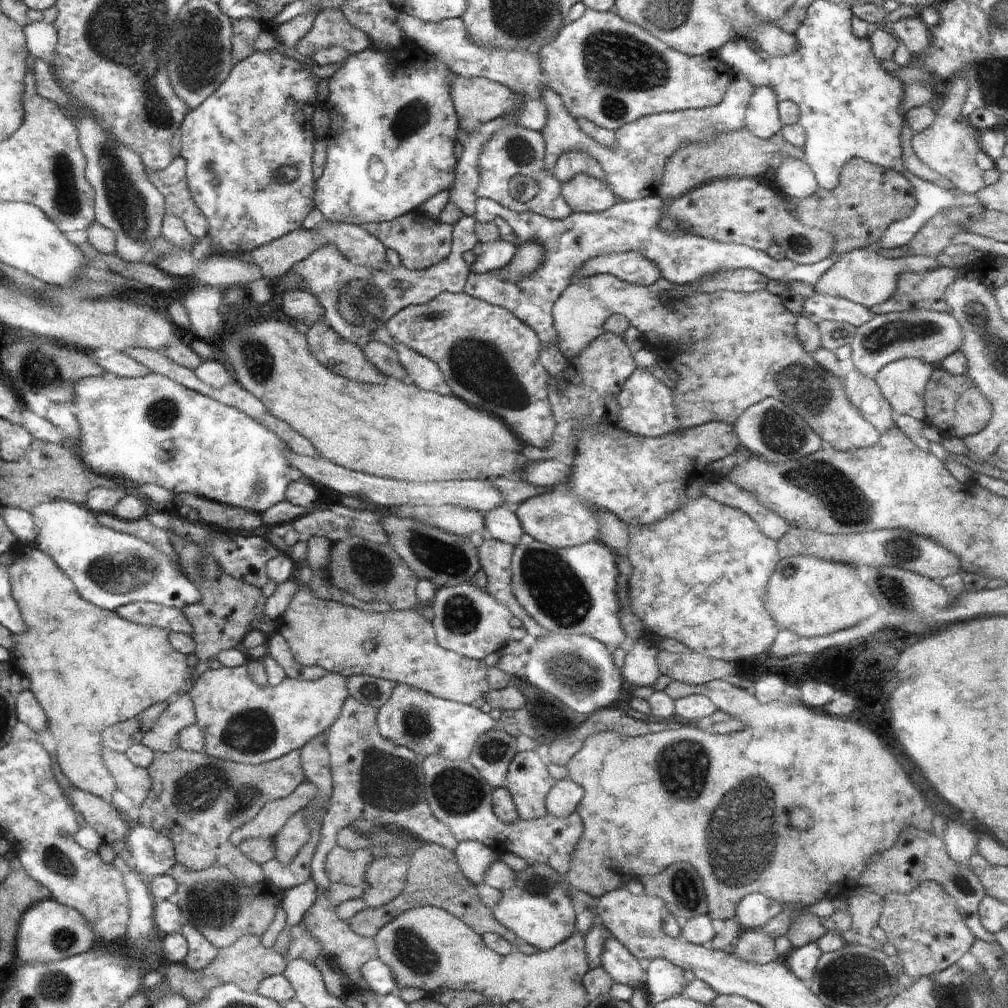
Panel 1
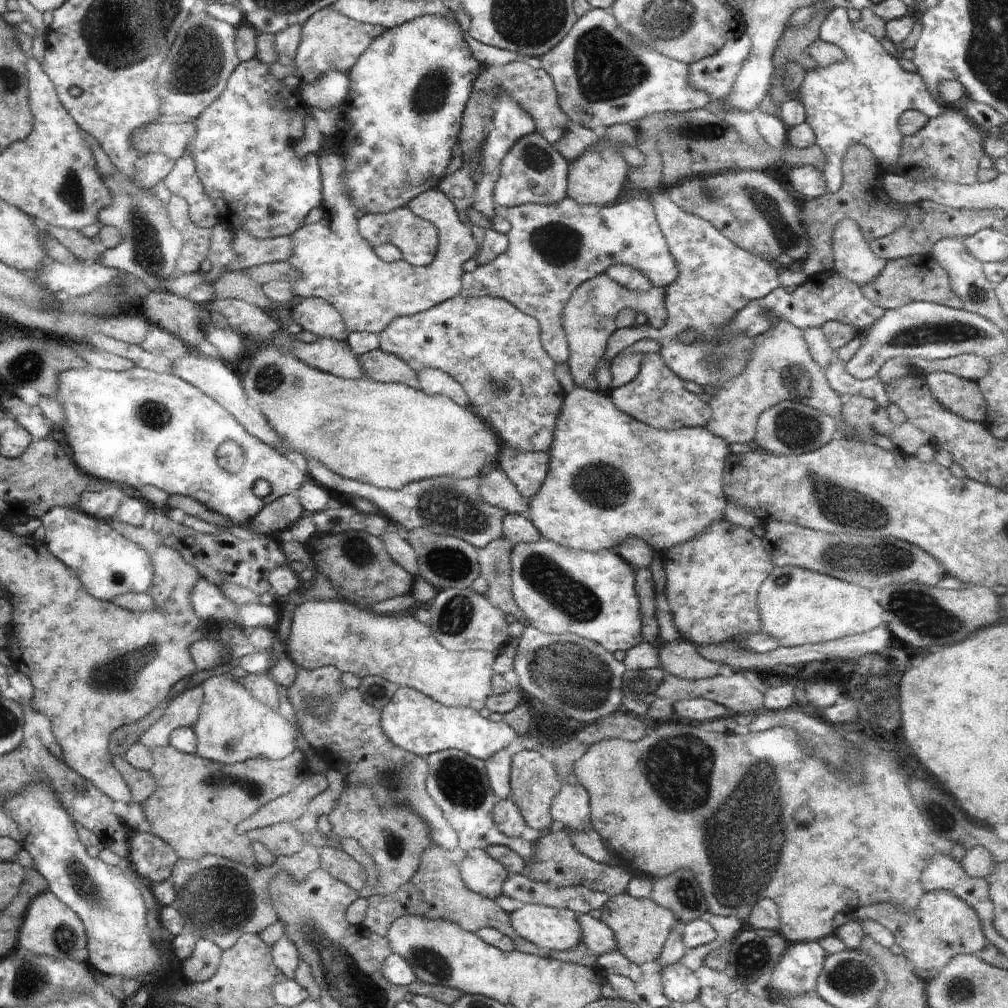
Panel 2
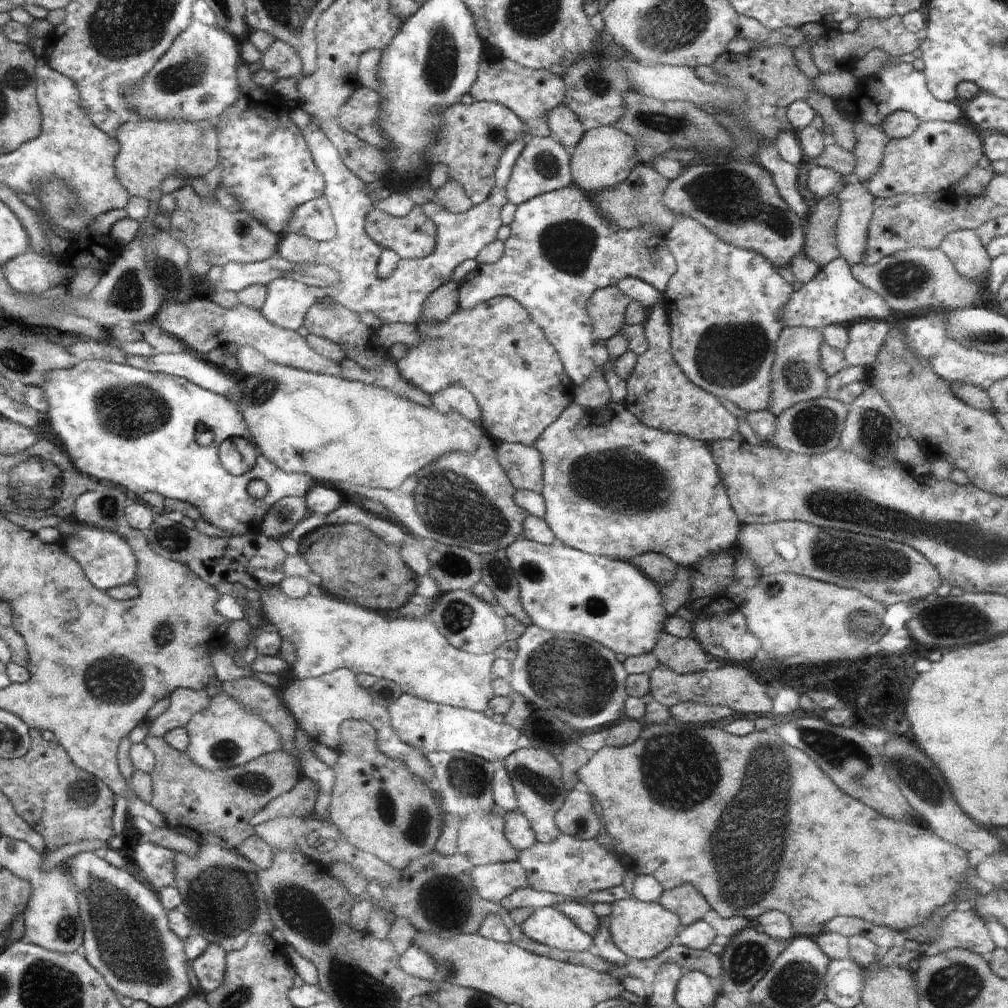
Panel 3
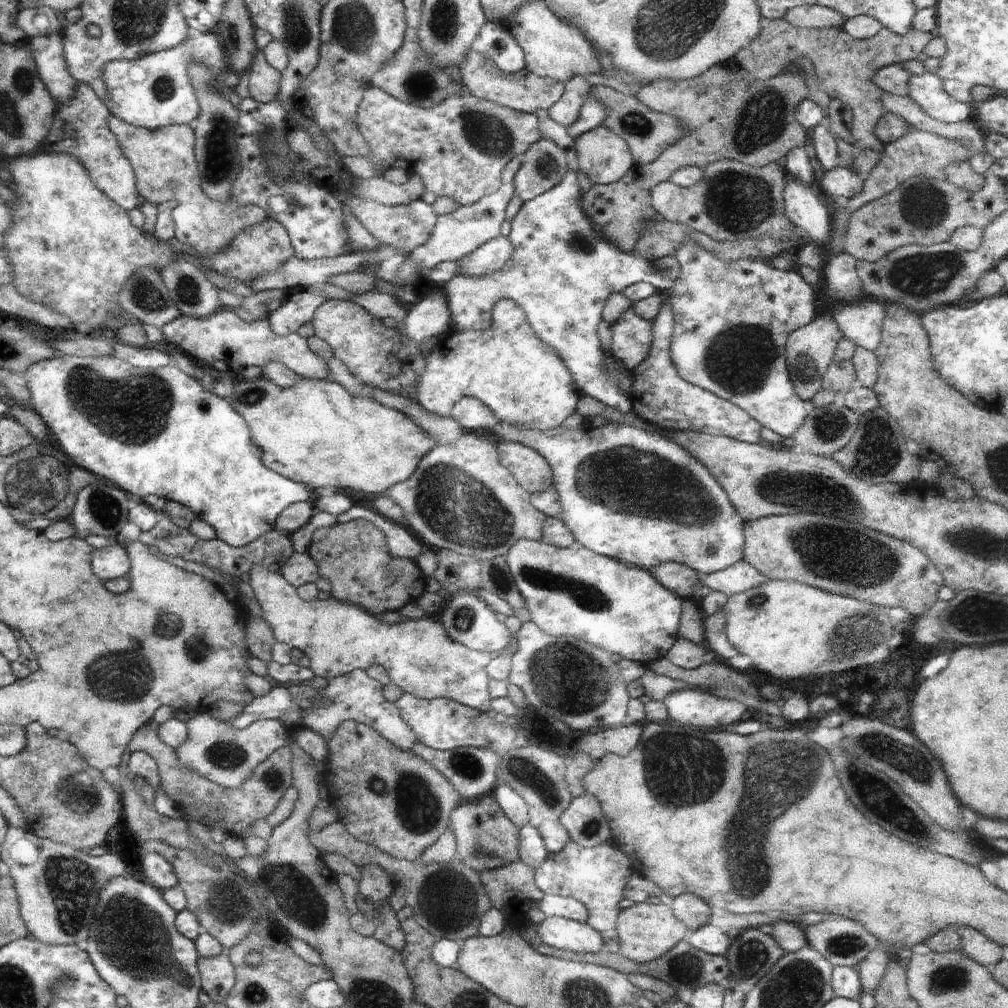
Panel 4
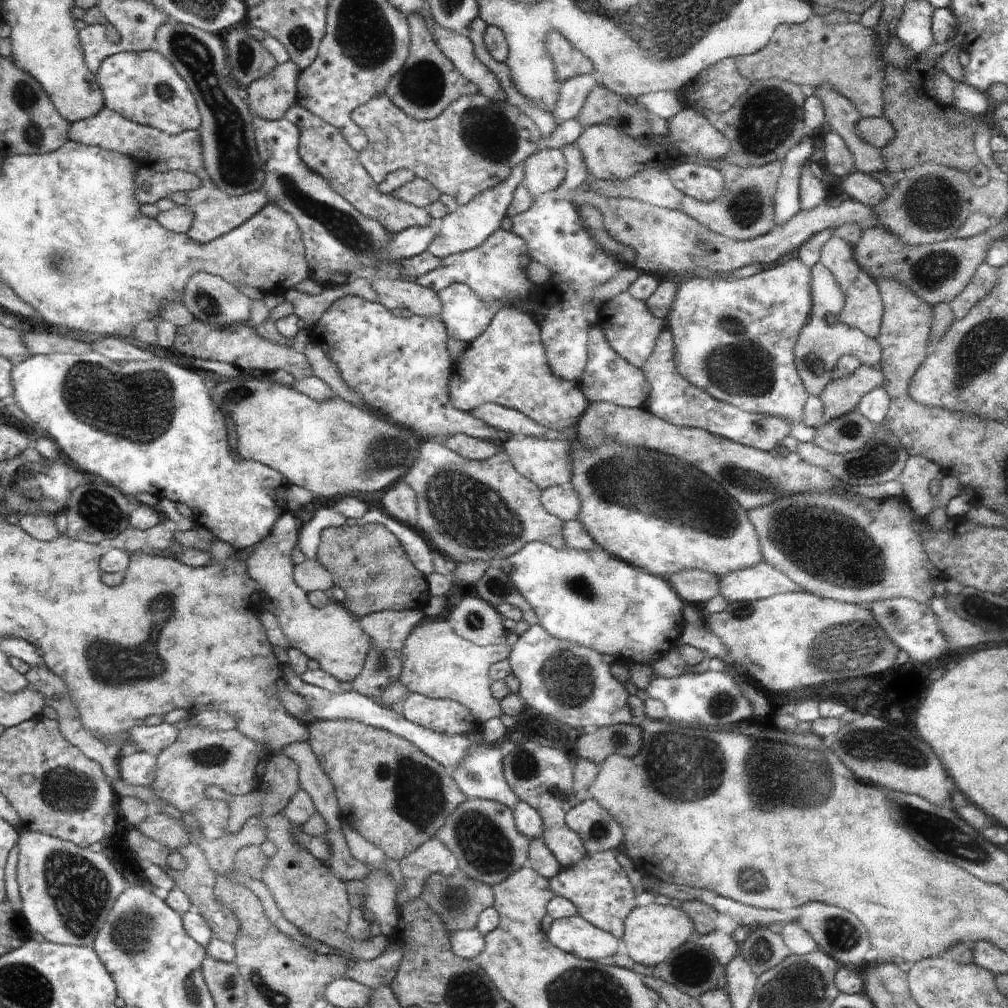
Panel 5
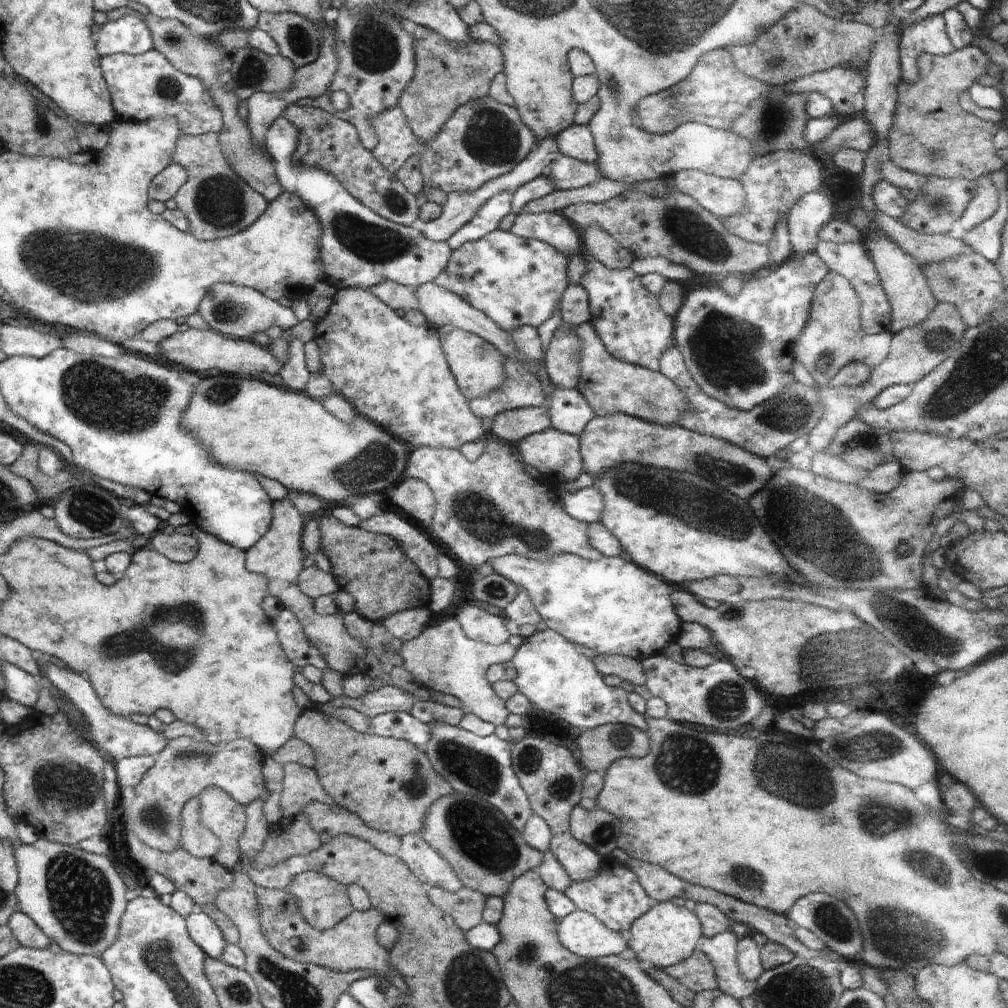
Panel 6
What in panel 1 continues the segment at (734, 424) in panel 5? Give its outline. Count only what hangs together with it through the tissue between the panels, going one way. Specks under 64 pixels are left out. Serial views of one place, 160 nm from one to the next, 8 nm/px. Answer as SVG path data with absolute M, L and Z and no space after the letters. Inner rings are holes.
M636 368L632 372L620 392L618 403L620 404L620 412L618 412L620 428L636 436L660 438L675 433L676 428L680 428L672 387L657 380L650 370Z

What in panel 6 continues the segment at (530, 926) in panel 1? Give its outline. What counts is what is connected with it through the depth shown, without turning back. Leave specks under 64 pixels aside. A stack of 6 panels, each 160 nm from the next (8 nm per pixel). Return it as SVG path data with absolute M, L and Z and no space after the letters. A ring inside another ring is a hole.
M576 910L568 916L558 920L557 932L560 935L561 943L570 952L582 958L604 958L608 954L620 954L626 948L624 938L605 924L598 920L591 912Z

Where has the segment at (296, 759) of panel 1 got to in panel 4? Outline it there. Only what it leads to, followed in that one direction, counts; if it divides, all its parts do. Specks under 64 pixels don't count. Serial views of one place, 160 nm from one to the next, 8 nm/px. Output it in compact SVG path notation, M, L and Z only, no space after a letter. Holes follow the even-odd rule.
M151 721L142 727L134 736L127 752L132 753L139 750L146 752L156 762L161 790L176 804L176 808L184 816L187 814L188 806L186 804L190 804L190 802L202 804L211 811L218 810L220 820L224 822L224 832L229 836L246 837L254 823L277 811L278 804L284 798L285 792L293 787L293 752L287 745L274 752L269 759L258 764L250 779L239 788L224 788L224 786L214 784L213 781L200 776L193 769L186 768L186 764L182 764L177 752L170 749L161 740L158 722Z

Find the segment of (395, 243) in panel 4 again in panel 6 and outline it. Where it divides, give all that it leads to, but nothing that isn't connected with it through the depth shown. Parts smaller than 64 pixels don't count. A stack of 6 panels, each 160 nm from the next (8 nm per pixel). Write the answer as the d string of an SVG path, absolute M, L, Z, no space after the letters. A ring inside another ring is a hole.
M290 103L283 117L299 130L299 140L294 162L316 167L332 173L352 196L375 213L399 225L411 226L419 218L421 198L414 195L372 155L358 136L357 128L350 122L325 110Z

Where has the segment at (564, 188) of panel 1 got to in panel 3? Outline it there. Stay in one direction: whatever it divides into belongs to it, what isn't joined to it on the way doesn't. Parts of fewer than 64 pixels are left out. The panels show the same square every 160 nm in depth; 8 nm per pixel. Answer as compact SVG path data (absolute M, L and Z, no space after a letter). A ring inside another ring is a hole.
M612 125L587 130L581 142L571 148L574 185L582 188L588 196L593 196L606 187L626 180L640 162L634 145L634 140L628 133L619 131Z

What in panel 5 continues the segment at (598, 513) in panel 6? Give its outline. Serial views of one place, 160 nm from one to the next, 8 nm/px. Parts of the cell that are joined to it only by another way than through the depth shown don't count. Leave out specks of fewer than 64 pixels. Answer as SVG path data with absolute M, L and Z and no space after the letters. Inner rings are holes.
M572 484L545 488L541 500L550 513L563 521L578 519L582 512L582 498Z

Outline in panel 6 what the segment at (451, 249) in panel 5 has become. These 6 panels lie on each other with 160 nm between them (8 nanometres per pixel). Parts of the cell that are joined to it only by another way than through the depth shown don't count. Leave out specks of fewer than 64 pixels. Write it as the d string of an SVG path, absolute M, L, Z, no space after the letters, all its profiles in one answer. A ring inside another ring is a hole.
M502 191L495 194L483 203L482 208L466 223L461 229L458 229L446 241L449 247L457 249L464 243L474 242L488 235L489 232L496 231L500 220L512 212L512 193Z

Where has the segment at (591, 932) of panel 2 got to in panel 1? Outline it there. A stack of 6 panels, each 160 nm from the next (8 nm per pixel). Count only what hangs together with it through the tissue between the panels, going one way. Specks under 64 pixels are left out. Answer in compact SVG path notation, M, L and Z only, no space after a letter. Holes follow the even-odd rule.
M612 936L606 940L606 950L602 955L602 961L602 968L608 972L613 984L626 984L633 989L644 986L645 973L640 959L635 958Z

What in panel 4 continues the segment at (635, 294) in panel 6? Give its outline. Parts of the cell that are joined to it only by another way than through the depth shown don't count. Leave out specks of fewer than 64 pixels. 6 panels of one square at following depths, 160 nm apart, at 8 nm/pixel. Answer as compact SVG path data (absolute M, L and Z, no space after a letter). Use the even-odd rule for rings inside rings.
M632 310L622 315L617 323L611 325L611 357L618 361L627 372L634 371L652 351L653 330L650 321L643 320Z

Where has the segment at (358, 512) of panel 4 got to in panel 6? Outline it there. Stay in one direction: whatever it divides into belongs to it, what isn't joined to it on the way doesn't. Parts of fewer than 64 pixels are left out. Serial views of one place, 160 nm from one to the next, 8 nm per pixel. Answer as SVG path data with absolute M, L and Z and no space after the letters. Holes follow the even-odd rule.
M384 511L372 518L361 519L359 526L371 533L391 536L400 544L405 556L414 561L427 577L438 577L437 558L441 551L414 523L394 512Z

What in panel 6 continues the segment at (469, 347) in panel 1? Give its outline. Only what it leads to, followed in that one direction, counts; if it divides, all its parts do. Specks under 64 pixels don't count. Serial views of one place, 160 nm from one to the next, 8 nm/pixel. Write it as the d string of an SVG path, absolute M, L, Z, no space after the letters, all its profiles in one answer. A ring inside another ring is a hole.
M526 325L510 334L519 351L525 356L525 362L506 357L504 363L507 374L505 384L488 397L479 397L478 400L469 401L469 407L483 421L483 425L488 425L504 411L511 411L520 407L546 407L549 410L552 427L580 436L590 420L594 418L590 404L577 388L572 390L559 389L548 380L544 373L544 354L537 328Z

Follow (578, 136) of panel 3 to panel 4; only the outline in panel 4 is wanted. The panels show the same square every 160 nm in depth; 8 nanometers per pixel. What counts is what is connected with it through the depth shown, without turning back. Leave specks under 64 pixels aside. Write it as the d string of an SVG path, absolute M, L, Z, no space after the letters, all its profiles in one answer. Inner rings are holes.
M582 75L571 79L565 84L565 92L561 100L558 100L558 103L548 110L550 119L565 128L572 126L572 124L577 122L580 108L582 108L584 102L587 102L590 90L591 85Z

